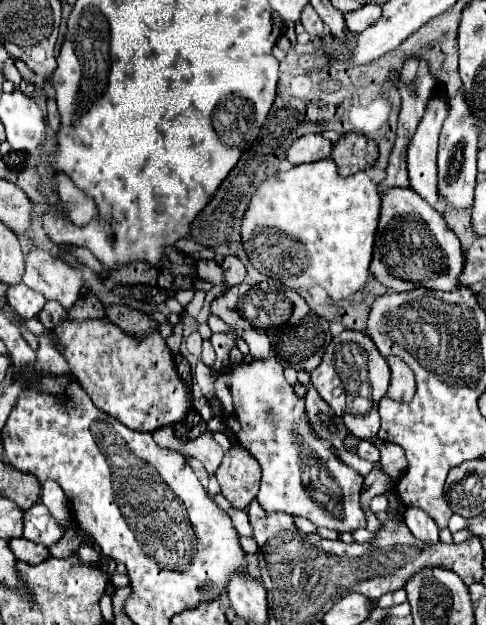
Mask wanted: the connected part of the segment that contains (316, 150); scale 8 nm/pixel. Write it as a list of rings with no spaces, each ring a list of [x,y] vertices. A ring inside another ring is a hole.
[[[304,134],[298,140],[294,140],[292,146],[286,148],[286,160],[294,166],[316,162],[316,160],[328,158],[330,148],[332,148],[332,142],[322,138],[320,134]]]

